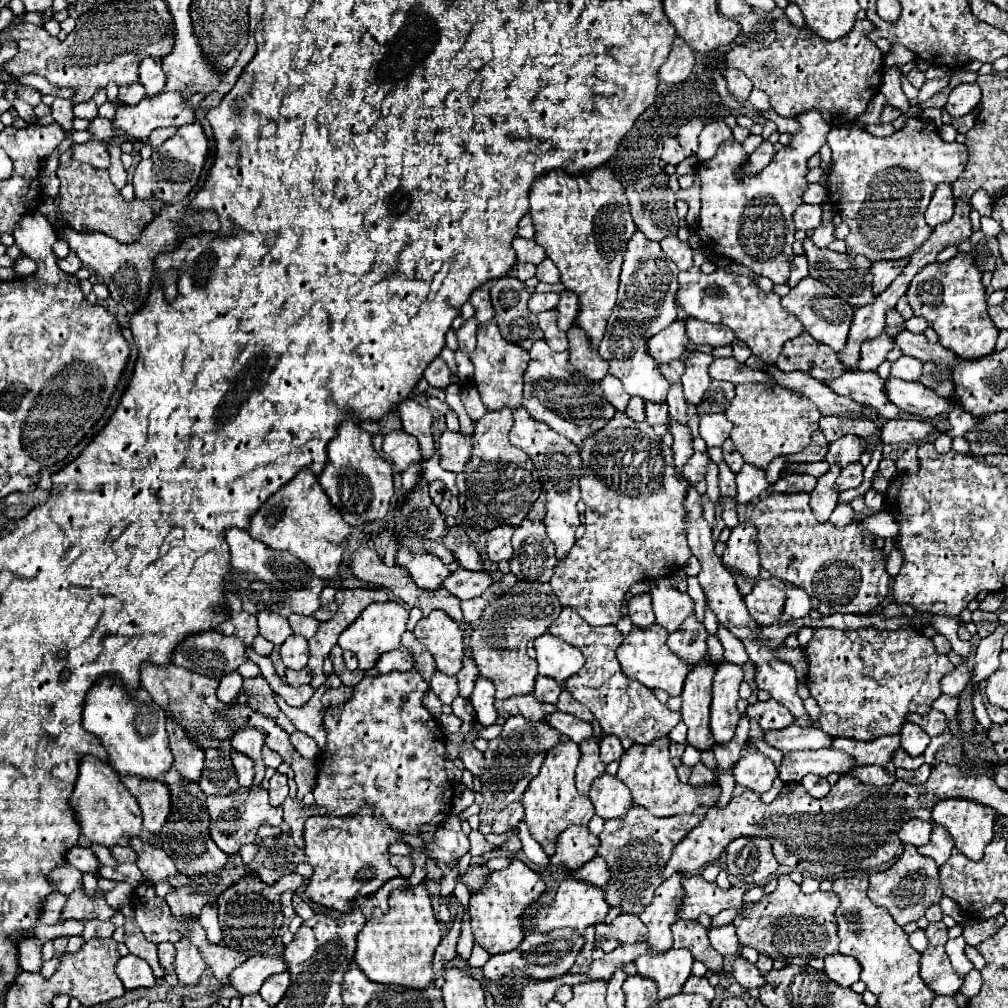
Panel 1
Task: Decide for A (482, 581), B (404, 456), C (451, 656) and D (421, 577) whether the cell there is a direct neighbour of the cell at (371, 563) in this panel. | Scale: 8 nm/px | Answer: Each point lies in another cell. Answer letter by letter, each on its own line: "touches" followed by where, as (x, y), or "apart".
A: touches (451, 593)
B: apart
C: touches (448, 616)
D: touches (413, 580)

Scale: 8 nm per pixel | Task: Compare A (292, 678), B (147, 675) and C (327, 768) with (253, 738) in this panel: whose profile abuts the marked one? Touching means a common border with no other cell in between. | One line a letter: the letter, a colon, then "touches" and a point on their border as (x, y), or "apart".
A: apart
B: touches (239, 728)
C: apart

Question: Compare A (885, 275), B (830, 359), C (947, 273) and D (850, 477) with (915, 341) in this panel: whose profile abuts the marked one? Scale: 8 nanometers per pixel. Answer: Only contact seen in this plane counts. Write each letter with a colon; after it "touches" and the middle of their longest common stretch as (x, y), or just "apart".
A: apart
B: apart
C: touches (950, 350)
D: apart

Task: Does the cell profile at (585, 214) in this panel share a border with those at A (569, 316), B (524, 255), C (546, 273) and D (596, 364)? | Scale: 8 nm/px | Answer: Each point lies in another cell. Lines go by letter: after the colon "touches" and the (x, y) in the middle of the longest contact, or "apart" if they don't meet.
A: touches (578, 303)
B: touches (541, 246)
C: touches (555, 267)
D: touches (587, 335)

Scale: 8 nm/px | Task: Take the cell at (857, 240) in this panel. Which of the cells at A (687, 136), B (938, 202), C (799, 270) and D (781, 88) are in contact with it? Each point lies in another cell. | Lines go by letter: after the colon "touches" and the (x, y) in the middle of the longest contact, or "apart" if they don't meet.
A: apart
B: touches (930, 201)
C: apart
D: touches (843, 124)

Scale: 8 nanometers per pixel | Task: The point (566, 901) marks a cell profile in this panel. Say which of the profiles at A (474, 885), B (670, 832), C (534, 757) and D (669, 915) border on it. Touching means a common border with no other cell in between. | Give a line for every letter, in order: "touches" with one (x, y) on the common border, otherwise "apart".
A: apart
B: touches (606, 899)
C: apart
D: apart

